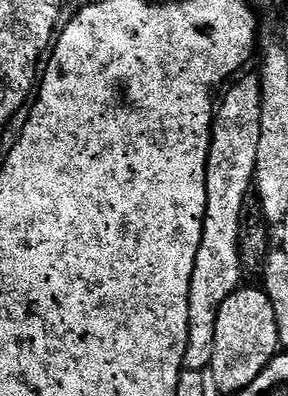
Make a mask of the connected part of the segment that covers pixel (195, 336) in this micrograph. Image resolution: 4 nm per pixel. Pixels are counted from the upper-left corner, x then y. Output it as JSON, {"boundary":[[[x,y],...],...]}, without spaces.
{"boundary":[[[255,74],[247,75],[240,77],[245,79],[237,78],[223,92],[224,100],[221,103],[219,100],[212,121],[212,144],[208,154],[208,204],[202,245],[198,249],[194,277],[190,281],[190,333],[184,358],[185,368],[189,371],[207,372],[211,368],[218,309],[222,301],[226,301],[226,297],[237,291],[242,283],[238,225],[242,217],[244,200],[248,198],[254,187],[258,137],[262,133],[260,80]]]}

